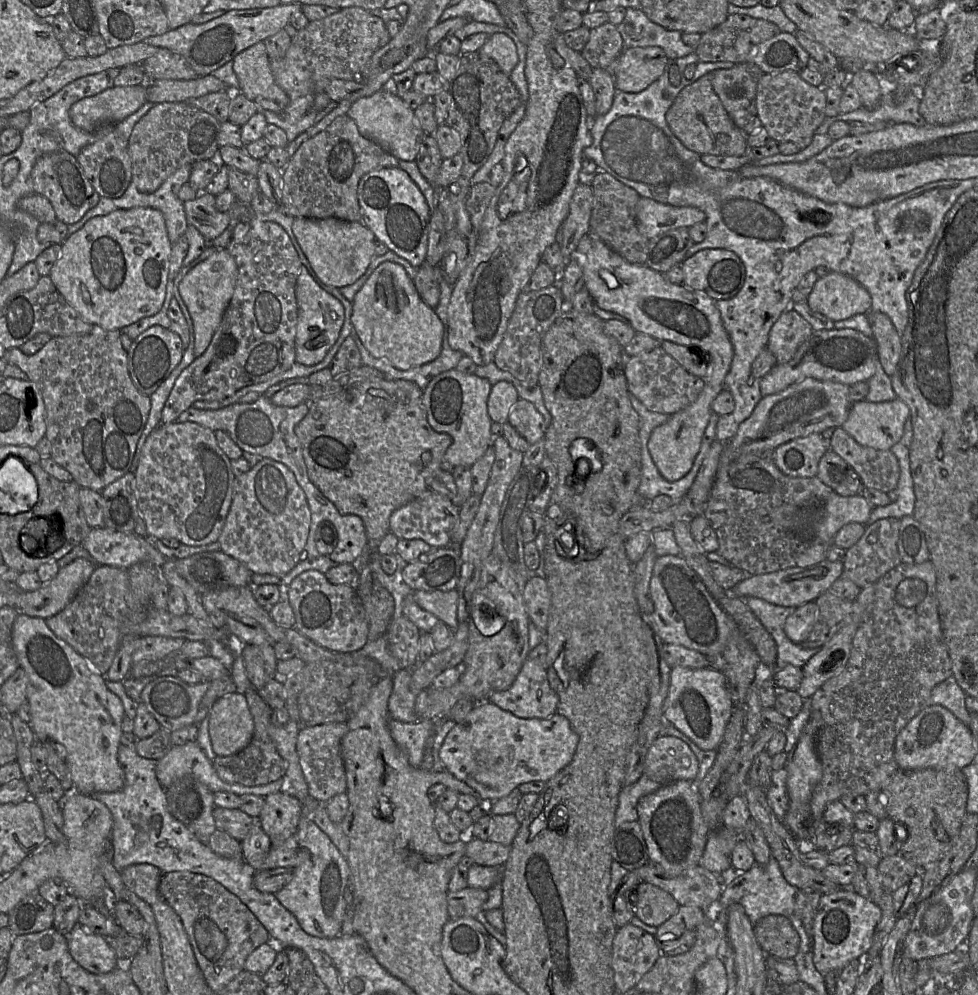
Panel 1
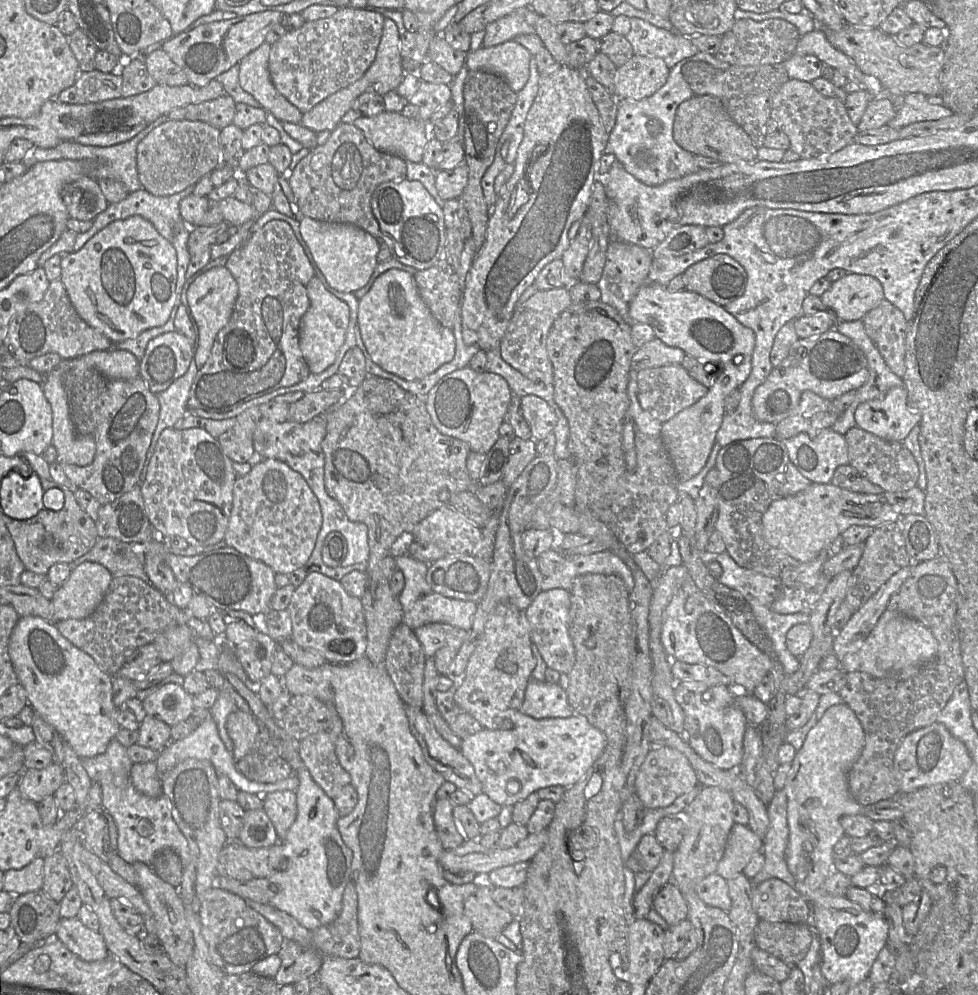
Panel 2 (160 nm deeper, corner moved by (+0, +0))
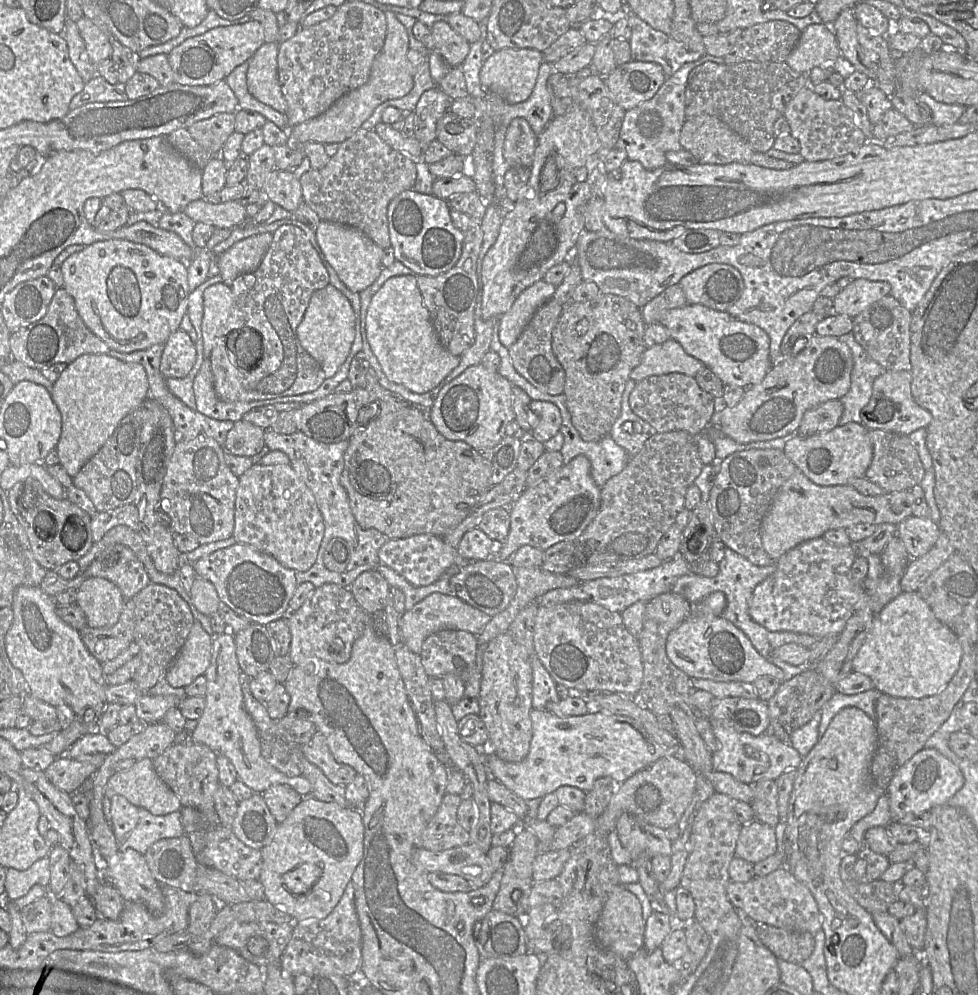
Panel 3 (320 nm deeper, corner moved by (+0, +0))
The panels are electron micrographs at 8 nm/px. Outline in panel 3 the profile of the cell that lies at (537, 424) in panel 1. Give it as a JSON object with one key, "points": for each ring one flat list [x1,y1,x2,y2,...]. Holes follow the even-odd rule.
{"points":[[532,400,530,410,532,415,532,429,528,436,544,443,560,431,562,424,561,413,554,403]]}

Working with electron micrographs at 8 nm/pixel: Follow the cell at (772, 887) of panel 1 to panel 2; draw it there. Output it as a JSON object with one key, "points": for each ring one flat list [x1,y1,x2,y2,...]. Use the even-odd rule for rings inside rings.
{"points":[[776,790,767,806,769,826,761,853,765,863,761,871,750,879,753,889,762,882,778,878,795,888,794,876,785,859,789,828,787,822,787,797,784,790]]}

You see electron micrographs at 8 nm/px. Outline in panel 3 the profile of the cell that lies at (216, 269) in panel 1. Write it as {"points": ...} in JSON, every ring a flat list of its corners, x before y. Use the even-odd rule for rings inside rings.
{"points":[[216,283,203,293,202,334,204,359,210,358,217,338,225,326,233,307,234,297,231,287,225,283]]}

